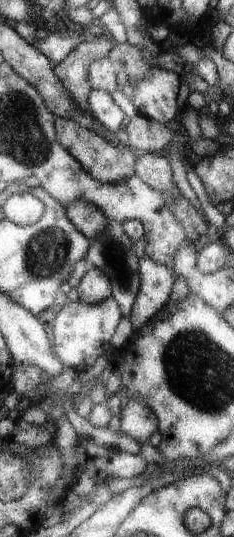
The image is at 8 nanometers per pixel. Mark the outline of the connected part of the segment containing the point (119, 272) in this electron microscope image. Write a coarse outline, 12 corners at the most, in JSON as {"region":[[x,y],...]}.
{"region":[[121,222],[90,240],[82,258],[110,278],[122,316],[139,287],[139,258]]}

